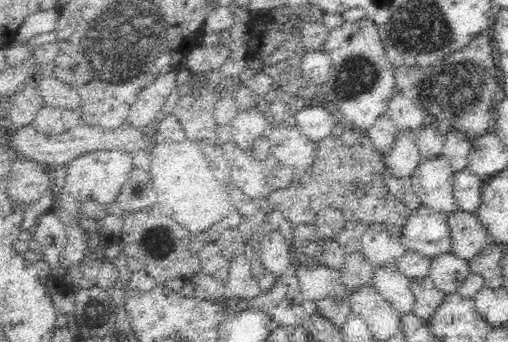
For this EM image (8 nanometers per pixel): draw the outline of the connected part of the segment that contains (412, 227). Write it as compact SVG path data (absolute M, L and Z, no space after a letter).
M423 204L411 212L398 236L406 250L426 258L450 253L448 214Z

